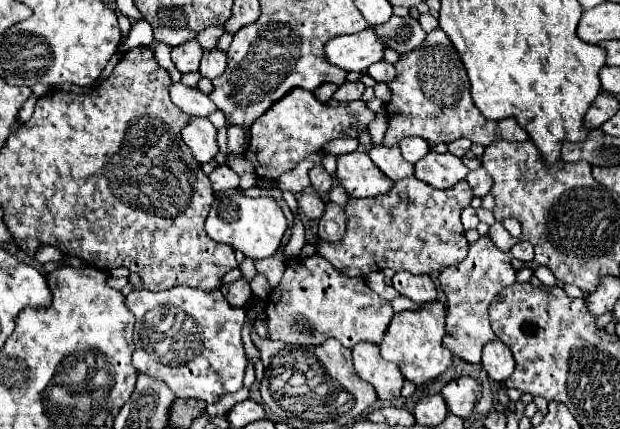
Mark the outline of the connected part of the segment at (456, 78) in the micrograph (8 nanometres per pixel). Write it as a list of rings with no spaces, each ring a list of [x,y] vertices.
[[[435,28],[427,34],[421,48],[407,52],[393,64],[397,74],[387,82],[391,90],[391,100],[385,104],[389,126],[383,138],[385,146],[395,146],[407,136],[419,136],[429,142],[429,146],[449,144],[457,138],[469,138],[475,144],[489,146],[495,140],[525,142],[529,140],[527,132],[519,126],[513,117],[501,122],[487,120],[475,106],[471,98],[471,84],[463,62],[453,48],[451,40],[441,28]]]

